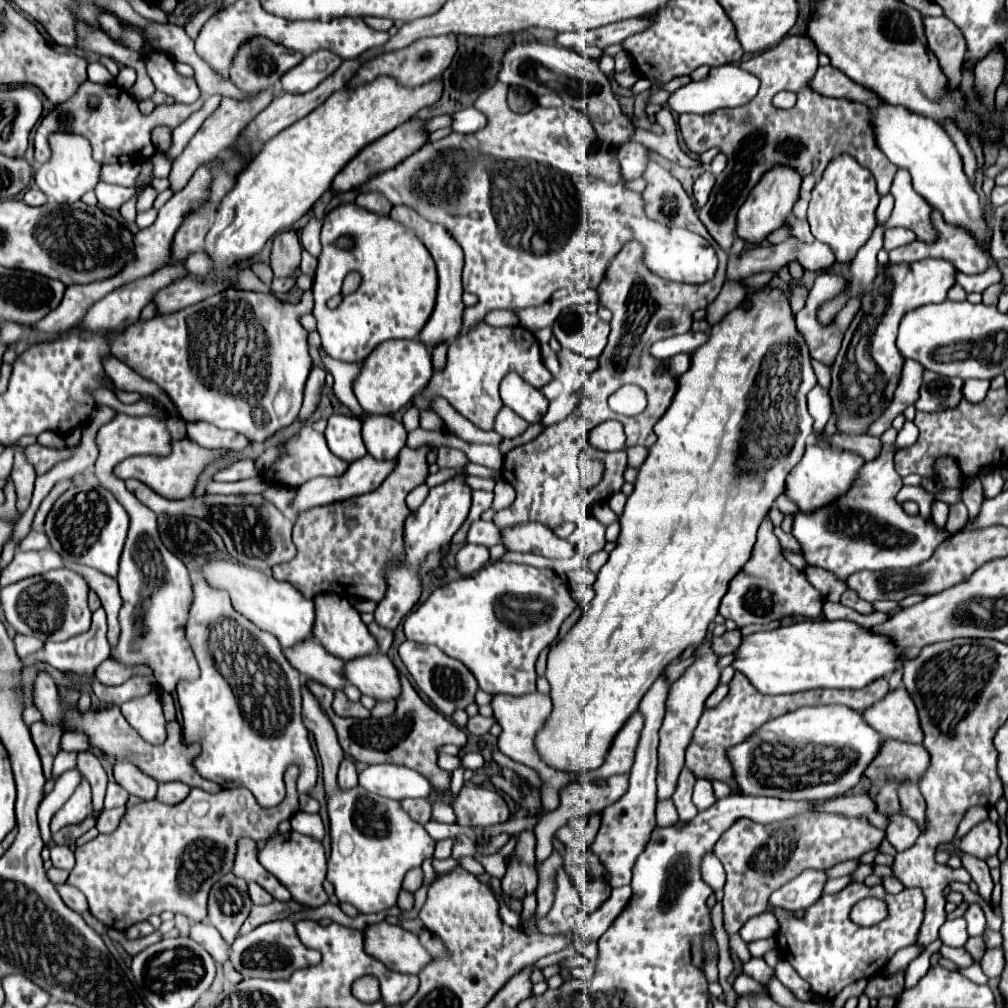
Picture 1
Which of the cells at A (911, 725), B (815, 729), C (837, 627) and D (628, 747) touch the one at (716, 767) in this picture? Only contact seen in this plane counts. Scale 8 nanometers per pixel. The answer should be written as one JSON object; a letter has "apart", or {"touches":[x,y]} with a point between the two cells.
{"A":{"touches":[876,702]},"B":{"touches":[773,719]},"C":{"touches":[805,689]},"D":"apart"}

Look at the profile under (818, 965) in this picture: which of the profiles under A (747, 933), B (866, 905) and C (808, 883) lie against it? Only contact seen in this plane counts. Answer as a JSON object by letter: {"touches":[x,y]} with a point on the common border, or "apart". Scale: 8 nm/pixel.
{"A":{"touches":[777,920]},"B":{"touches":[875,923]},"C":{"touches":[783,908]}}

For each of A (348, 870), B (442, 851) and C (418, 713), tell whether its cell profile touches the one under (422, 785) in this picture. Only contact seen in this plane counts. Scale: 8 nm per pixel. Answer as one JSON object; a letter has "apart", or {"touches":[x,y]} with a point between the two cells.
{"A":{"touches":[377,793]},"B":"apart","C":{"touches":[408,767]}}

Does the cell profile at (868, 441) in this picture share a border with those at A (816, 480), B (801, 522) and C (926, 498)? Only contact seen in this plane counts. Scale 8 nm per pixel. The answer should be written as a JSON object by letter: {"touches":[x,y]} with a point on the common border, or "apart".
{"A":{"touches":[847,449]},"B":{"touches":[879,451]},"C":"apart"}

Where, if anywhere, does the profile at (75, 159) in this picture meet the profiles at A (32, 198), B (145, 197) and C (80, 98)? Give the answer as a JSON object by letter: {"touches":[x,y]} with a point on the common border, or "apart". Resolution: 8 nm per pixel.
{"A":{"touches":[42,191]},"B":"apart","C":{"touches":[88,143]}}

